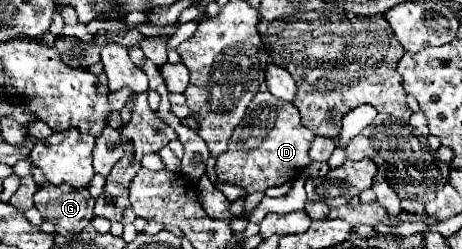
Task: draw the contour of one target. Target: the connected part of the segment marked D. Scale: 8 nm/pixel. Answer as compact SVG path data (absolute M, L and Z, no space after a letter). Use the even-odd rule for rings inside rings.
M295 104L289 108L257 108L247 110L243 122L235 128L227 152L217 158L217 180L223 184L233 184L245 190L245 194L263 192L269 186L281 186L295 180L303 168L311 162L309 148L315 134L303 126L301 114Z

